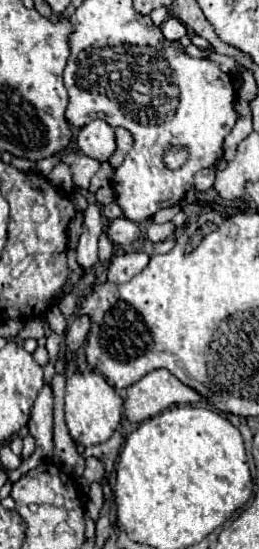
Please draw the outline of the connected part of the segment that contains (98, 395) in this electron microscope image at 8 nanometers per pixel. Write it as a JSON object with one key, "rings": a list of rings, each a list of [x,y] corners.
{"rings":[[[77,372],[71,378],[67,378],[65,422],[67,422],[67,428],[69,428],[69,434],[73,440],[77,440],[83,446],[107,442],[113,436],[113,432],[119,428],[121,416],[123,416],[123,398],[101,374]]]}

